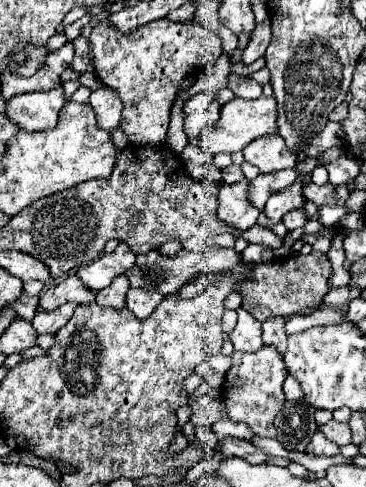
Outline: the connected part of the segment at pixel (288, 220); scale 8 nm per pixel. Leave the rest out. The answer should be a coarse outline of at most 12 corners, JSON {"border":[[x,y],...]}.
{"border":[[292,209],[282,217],[286,229],[304,227],[308,215],[304,209]]}

